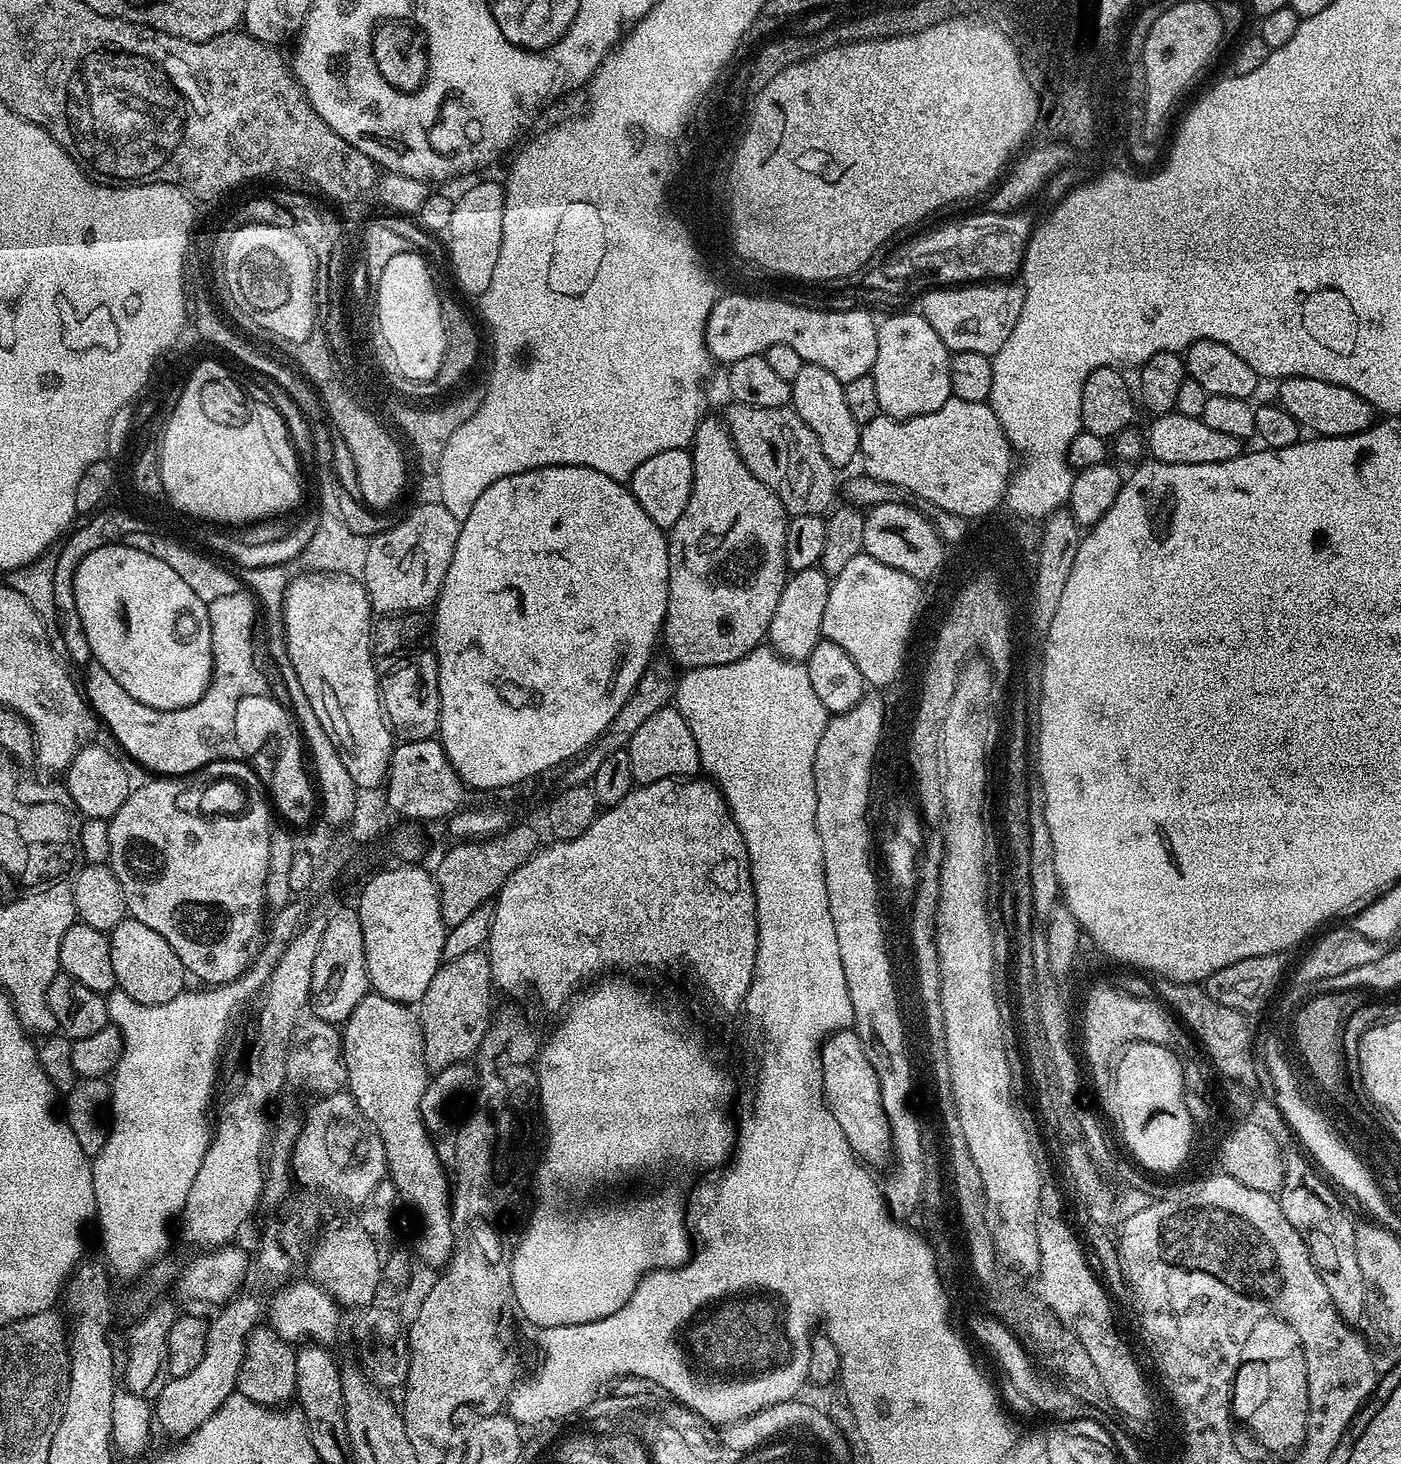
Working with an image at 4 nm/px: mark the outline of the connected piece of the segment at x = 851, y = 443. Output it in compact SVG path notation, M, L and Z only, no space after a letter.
M804 364L798 378L790 381L792 385L791 407L796 409L798 418L814 430L814 438L818 438L818 446L822 446L822 454L832 463L833 468L843 470L853 459L857 459L860 450L861 425L854 422L850 409L846 406L844 384L830 374L830 370L822 370L822 366Z

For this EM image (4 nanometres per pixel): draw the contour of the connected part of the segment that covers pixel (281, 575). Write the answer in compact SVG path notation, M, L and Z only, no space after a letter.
M278 564L265 568L250 568L243 573L243 583L249 584L247 587L258 597L259 607L262 609L262 616L268 619L268 632L272 637L268 640L268 656L276 663L276 672L280 675L280 680L284 683L284 688L288 691L287 703L294 717L295 723L300 729L303 747L306 749L307 759L310 761L311 771L314 773L314 784L318 789L318 808L324 811L324 820L332 826L341 826L348 821L349 812L354 812L358 789L356 783L351 782L344 768L340 767L338 752L333 743L329 743L330 736L318 722L318 714L314 714L314 706L310 698L306 698L306 690L302 690L302 682L298 682L298 674L294 671L294 666L290 662L288 647L284 641L284 622L282 619L282 607L284 603L284 589L288 587L288 581L293 579L288 564Z

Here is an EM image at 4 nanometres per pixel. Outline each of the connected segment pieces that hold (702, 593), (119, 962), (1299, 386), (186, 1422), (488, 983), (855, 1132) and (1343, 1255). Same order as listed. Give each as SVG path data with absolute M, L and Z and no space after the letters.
M705 418L696 427L696 436L693 438L690 451L692 454L692 465L694 466L694 482L692 483L692 493L690 502L686 502L686 510L682 510L682 518L667 533L668 537L668 605L664 615L664 627L662 629L662 644L668 647L671 663L681 669L705 668L706 666L722 666L730 662L738 662L746 654L750 654L754 649L761 647L762 641L767 637L768 627L774 618L774 610L778 610L778 598L782 598L784 583L787 582L790 569L786 558L786 534L788 533L788 521L790 519L788 511L782 506L782 502L776 495L742 462L738 450L734 446L732 436L728 432L725 421L711 420Z
M125 918L118 922L108 933L110 942L110 962L114 966L116 987L121 988L134 998L135 1002L145 1003L146 1006L162 1004L174 999L180 992L185 991L184 976L186 969L184 963L174 954L174 946L158 934L158 930L150 930L146 922L138 922Z
M1286 376L1279 381L1280 407L1286 409L1301 429L1310 431L1316 436L1353 436L1371 428L1374 423L1374 409L1362 394L1354 394L1354 390L1346 390L1346 386L1338 386L1334 382L1322 382L1318 378L1302 378Z
M233 1295L217 1311L220 1313L213 1318L212 1325L207 1325L206 1354L202 1354L202 1362L198 1362L190 1374L171 1377L167 1381L169 1384L160 1392L160 1405L155 1405L154 1420L158 1428L175 1438L188 1437L194 1430L198 1430L198 1426L202 1426L202 1422L213 1416L222 1402L226 1402L226 1398L236 1392L236 1379L244 1361L244 1341L262 1320L262 1304L252 1296L240 1295Z
M479 950L461 954L453 960L444 960L439 970L430 978L426 994L420 999L418 1015L424 1035L424 1059L429 1069L450 1067L455 1058L464 1058L480 1040L487 1019L488 989L492 987L492 971L487 951Z
M855 1030L832 1033L820 1049L822 1074L824 1075L824 1098L828 1109L838 1118L846 1142L861 1161L869 1165L880 1164L893 1155L892 1131L882 1106L880 1087L874 1066L864 1049L865 1043Z
M1288 1152L1284 1161L1284 1181L1278 1193L1280 1209L1286 1214L1286 1222L1306 1238L1308 1256L1320 1273L1330 1298L1340 1311L1340 1317L1349 1322L1365 1315L1364 1272L1359 1269L1358 1254L1355 1253L1357 1225L1348 1217L1338 1197L1332 1193L1333 1185L1301 1153Z

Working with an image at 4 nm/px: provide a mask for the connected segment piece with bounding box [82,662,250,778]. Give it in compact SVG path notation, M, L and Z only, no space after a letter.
M89 663L86 671L82 692L99 723L103 727L105 724L113 738L124 747L123 755L149 768L152 771L149 773L164 778L183 778L187 772L199 773L215 760L235 760L241 755L234 738L234 710L241 698L249 695L250 686L246 682L218 686L218 702L199 700L185 708L158 710L130 698L102 665Z

